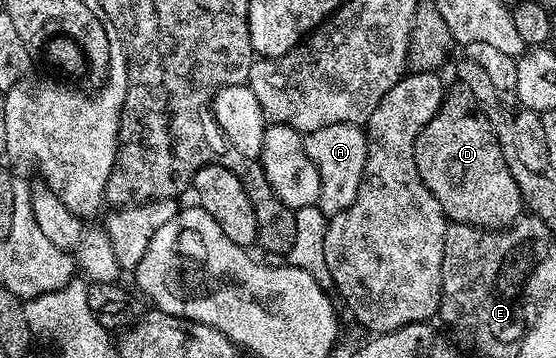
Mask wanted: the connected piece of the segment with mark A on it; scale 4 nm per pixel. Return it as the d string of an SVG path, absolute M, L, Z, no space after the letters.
M336 124L335 126L323 126L319 130L308 133L305 136L305 149L315 162L315 170L319 170L319 198L316 207L321 209L326 218L339 214L355 202L355 194L359 194L359 182L363 178L363 166L367 166L367 138L366 129L355 124Z

